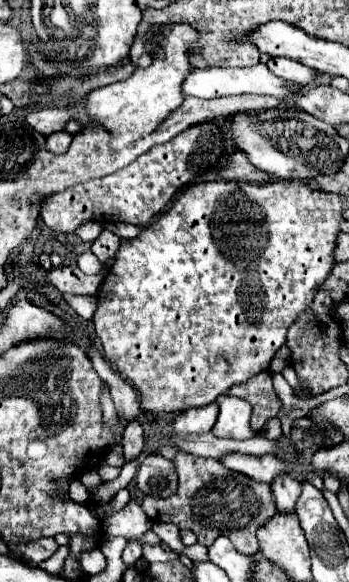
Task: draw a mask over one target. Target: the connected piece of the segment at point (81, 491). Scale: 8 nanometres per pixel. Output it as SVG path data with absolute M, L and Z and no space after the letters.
M73 478L71 480L70 488L69 488L70 498L75 500L75 502L86 505L88 503L88 499L90 499L90 494L86 487L81 483L81 481L77 478Z

